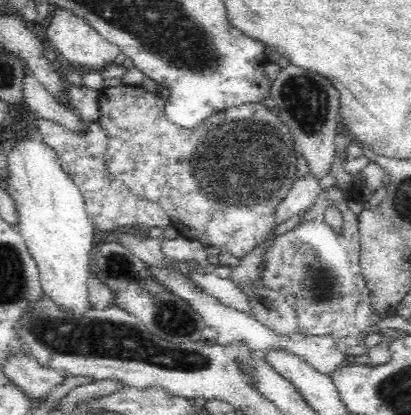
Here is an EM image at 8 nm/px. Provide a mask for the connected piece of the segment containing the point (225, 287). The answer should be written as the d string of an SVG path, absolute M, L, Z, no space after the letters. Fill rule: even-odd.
M199 273L194 275L194 281L208 294L215 296L224 306L236 307L248 313L246 297L238 289L235 282L229 278L220 278L215 273Z

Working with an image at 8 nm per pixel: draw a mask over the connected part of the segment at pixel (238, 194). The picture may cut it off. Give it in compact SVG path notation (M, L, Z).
M121 83L118 86L99 90L98 104L99 116L97 121L100 124L100 128L106 132L104 162L108 172L122 182L122 184L126 185L134 195L156 203L164 212L168 213L168 216L171 218L171 224L180 236L191 241L198 241L198 243L205 247L216 246L216 248L220 248L223 252L229 252L237 257L243 257L251 253L258 244L264 242L269 236L269 233L277 222L278 205L281 204L282 199L286 196L288 189L292 186L292 182L294 182L294 178L297 176L295 167L296 157L293 150L295 139L289 128L272 109L261 103L235 106L205 118L194 128L183 129L178 125L172 124L166 118L165 100L161 99L158 94L146 90L141 85L128 86Z

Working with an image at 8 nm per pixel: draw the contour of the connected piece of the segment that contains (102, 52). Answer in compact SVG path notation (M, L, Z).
M52 7L50 24L44 32L44 38L56 50L65 63L71 63L81 70L99 70L109 65L117 63L121 57L121 50L109 43L94 27L93 23L82 14L76 14L74 11L65 7Z

